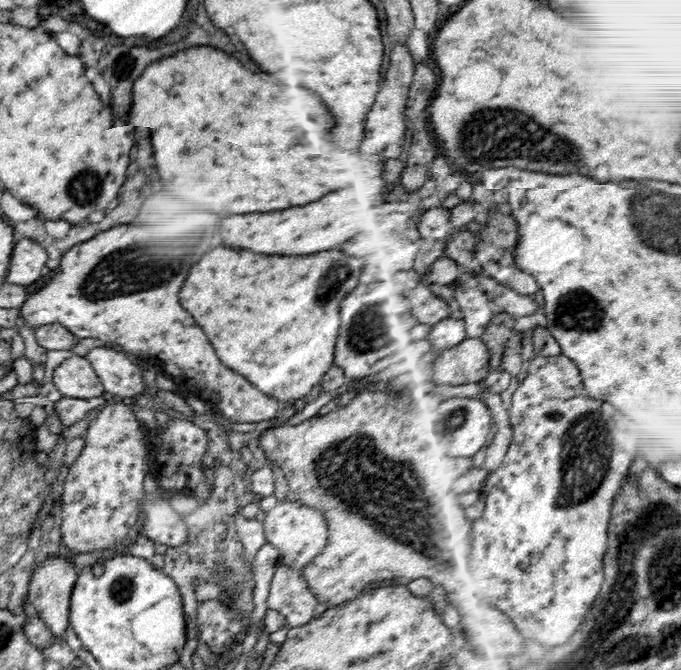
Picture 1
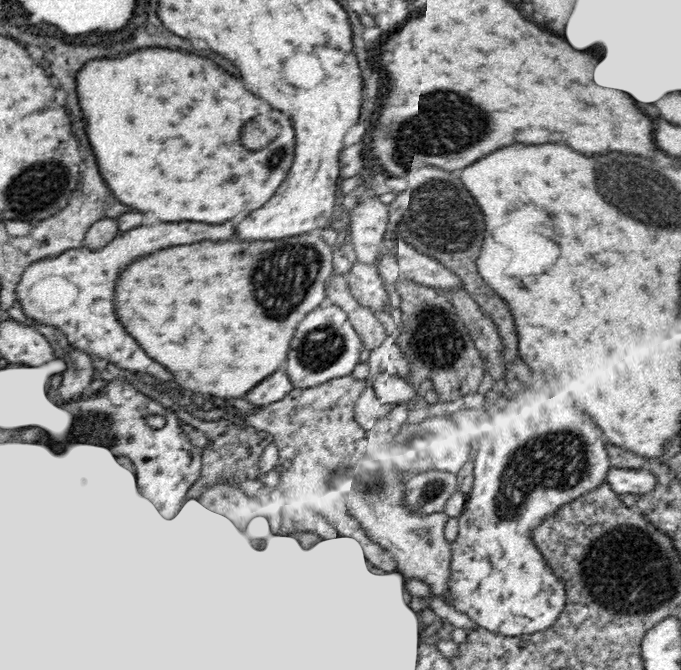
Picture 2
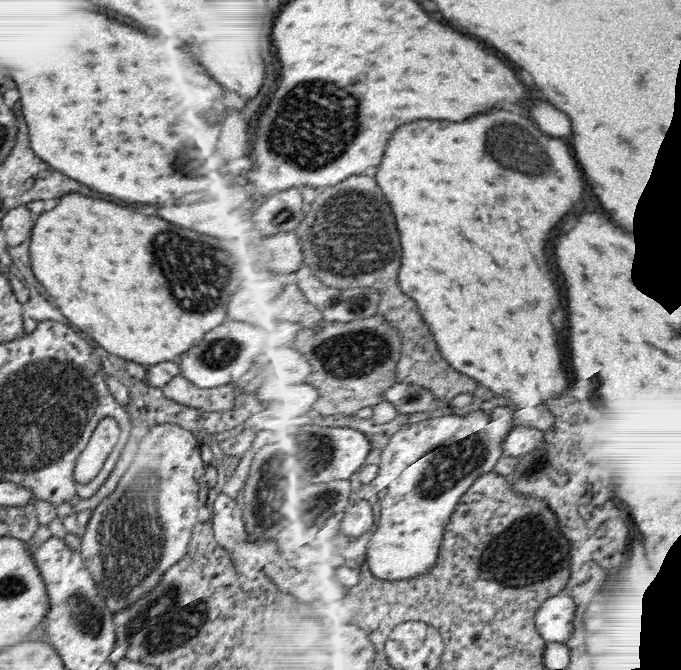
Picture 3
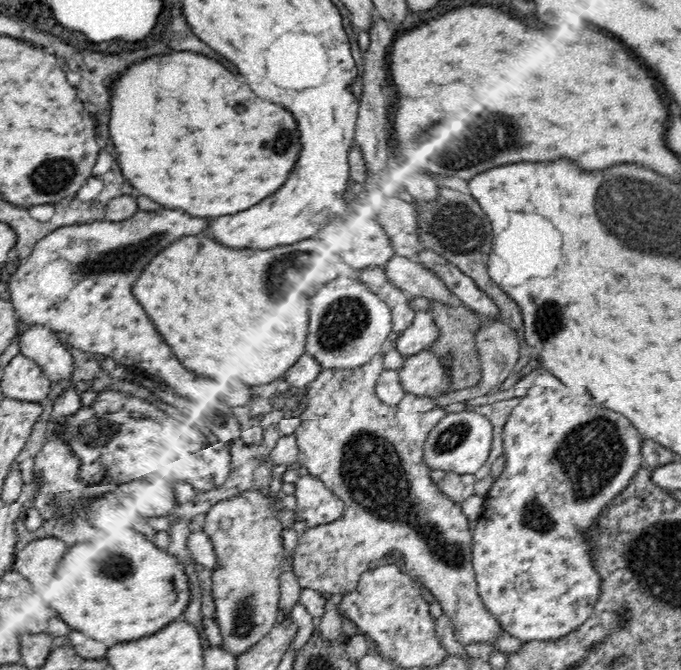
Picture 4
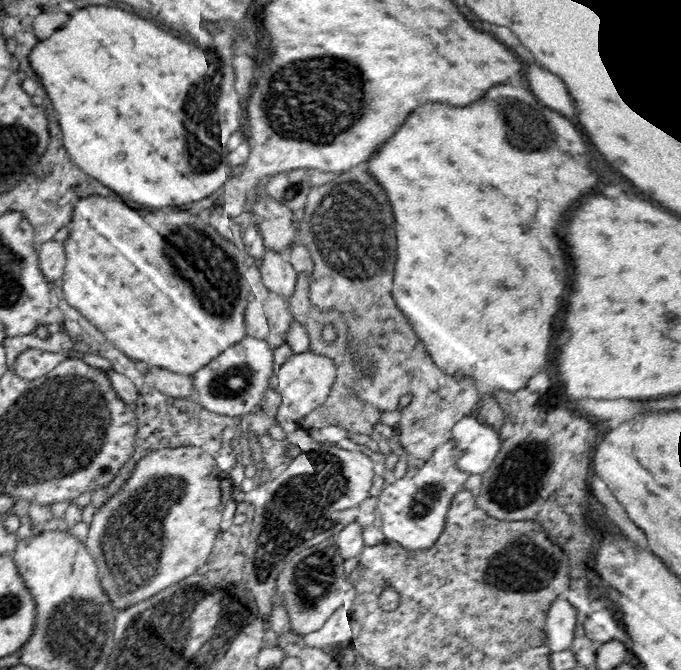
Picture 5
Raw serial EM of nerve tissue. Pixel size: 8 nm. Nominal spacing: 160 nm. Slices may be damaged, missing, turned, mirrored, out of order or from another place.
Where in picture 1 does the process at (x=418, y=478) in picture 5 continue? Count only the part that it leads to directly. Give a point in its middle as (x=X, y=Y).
(x=539, y=555)

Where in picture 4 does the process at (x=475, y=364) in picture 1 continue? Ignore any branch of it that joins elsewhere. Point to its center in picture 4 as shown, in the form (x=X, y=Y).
(x=422, y=375)

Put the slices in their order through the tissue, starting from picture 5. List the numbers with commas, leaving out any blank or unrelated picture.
5, 3, 2, 4, 1

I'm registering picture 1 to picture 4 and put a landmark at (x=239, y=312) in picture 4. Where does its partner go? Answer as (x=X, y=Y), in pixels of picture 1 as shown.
(x=266, y=311)

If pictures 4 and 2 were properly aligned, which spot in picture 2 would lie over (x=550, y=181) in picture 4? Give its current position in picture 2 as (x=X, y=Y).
(x=558, y=176)

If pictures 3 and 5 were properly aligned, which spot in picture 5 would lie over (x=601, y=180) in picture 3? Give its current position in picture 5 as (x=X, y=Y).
(x=644, y=168)

